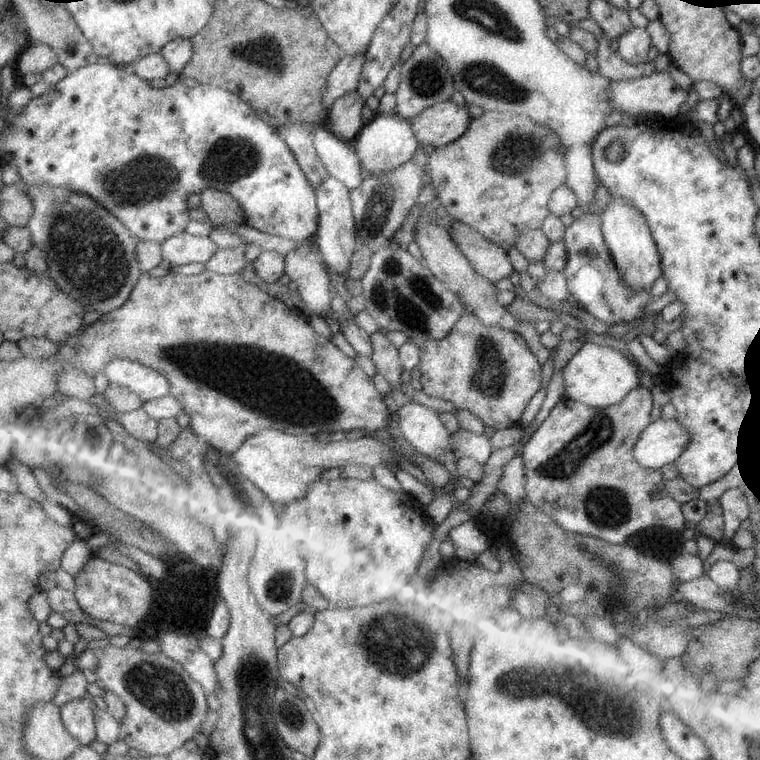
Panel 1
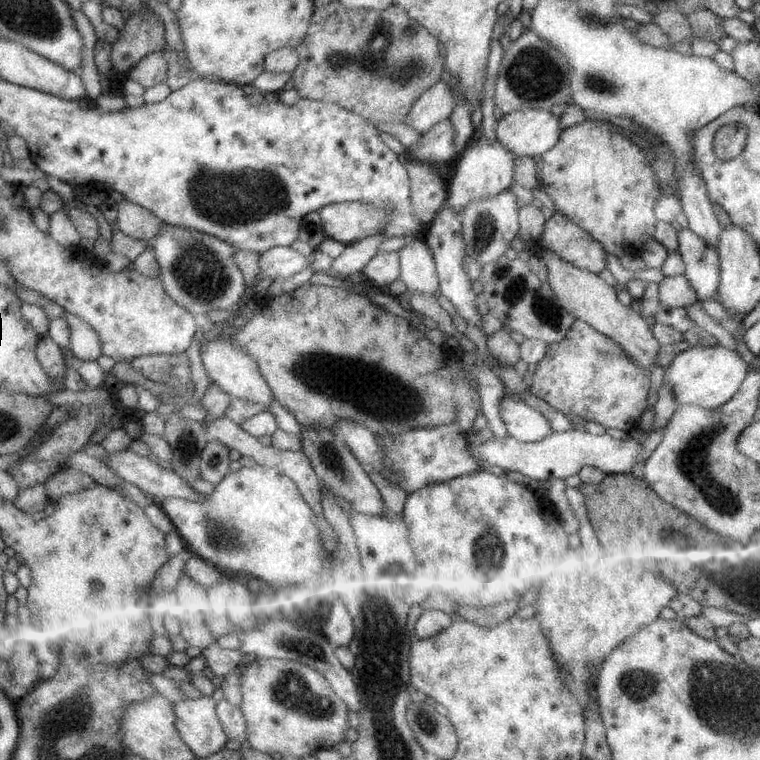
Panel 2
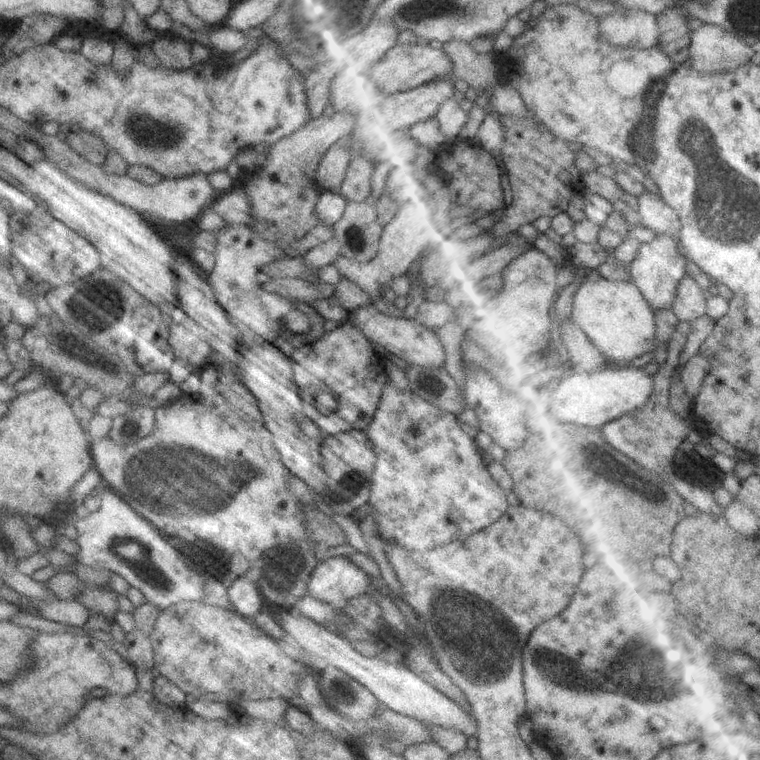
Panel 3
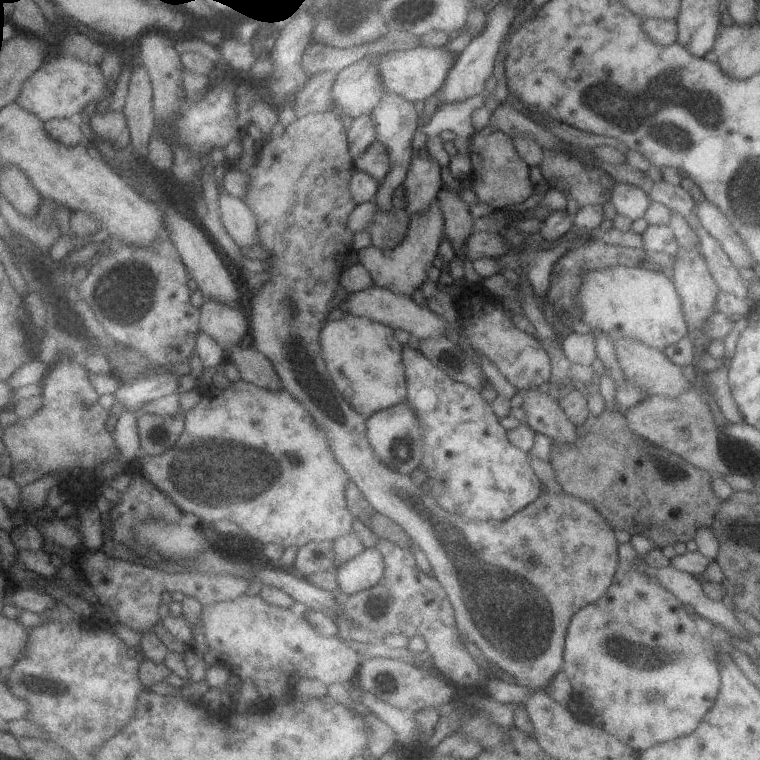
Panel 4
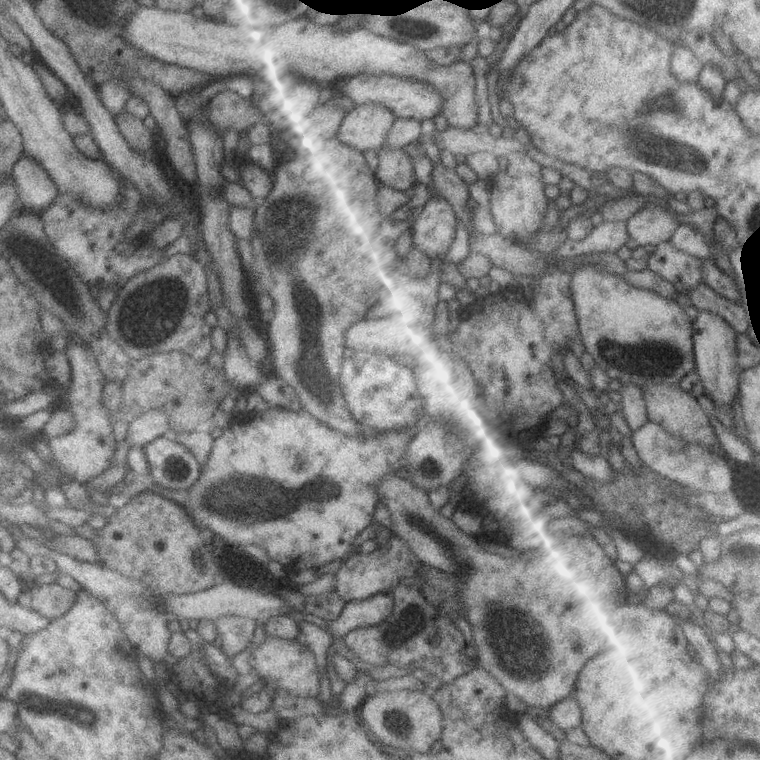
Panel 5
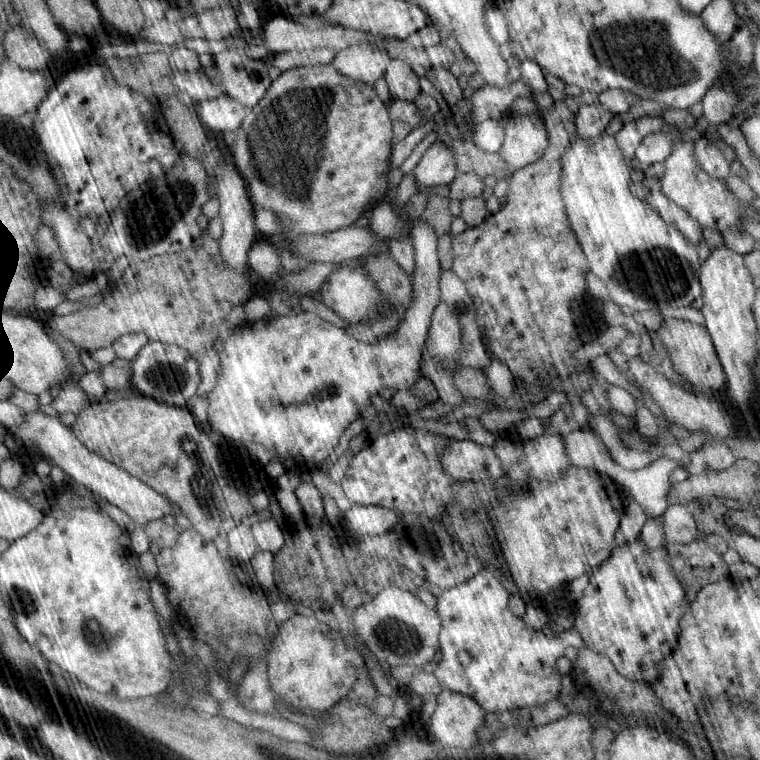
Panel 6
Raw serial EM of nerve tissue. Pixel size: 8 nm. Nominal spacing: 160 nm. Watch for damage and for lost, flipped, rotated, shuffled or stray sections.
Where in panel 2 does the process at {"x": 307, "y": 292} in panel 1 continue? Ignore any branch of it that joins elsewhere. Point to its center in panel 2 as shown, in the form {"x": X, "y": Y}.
{"x": 418, "y": 270}

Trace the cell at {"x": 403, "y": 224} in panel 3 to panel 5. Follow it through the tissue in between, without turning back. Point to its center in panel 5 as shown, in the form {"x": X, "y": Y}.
{"x": 413, "y": 300}

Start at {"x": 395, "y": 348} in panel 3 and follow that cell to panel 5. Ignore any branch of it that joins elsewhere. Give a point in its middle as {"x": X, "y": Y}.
{"x": 387, "y": 337}

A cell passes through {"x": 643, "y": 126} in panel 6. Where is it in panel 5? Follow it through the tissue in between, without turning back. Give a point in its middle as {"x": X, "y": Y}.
{"x": 608, "y": 238}

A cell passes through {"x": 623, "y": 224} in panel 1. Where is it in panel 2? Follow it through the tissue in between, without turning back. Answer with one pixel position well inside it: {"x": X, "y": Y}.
{"x": 743, "y": 285}

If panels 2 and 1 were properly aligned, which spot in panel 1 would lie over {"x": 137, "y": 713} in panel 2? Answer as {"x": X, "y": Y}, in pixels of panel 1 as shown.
{"x": 10, "y": 702}

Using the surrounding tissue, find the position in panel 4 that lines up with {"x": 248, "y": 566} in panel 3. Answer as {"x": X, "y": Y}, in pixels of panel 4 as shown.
{"x": 283, "y": 555}

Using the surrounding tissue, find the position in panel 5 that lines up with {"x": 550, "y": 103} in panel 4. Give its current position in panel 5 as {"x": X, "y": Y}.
{"x": 568, "y": 127}

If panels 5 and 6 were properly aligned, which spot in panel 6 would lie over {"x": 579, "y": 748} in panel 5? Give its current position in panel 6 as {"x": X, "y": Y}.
{"x": 573, "y": 655}

